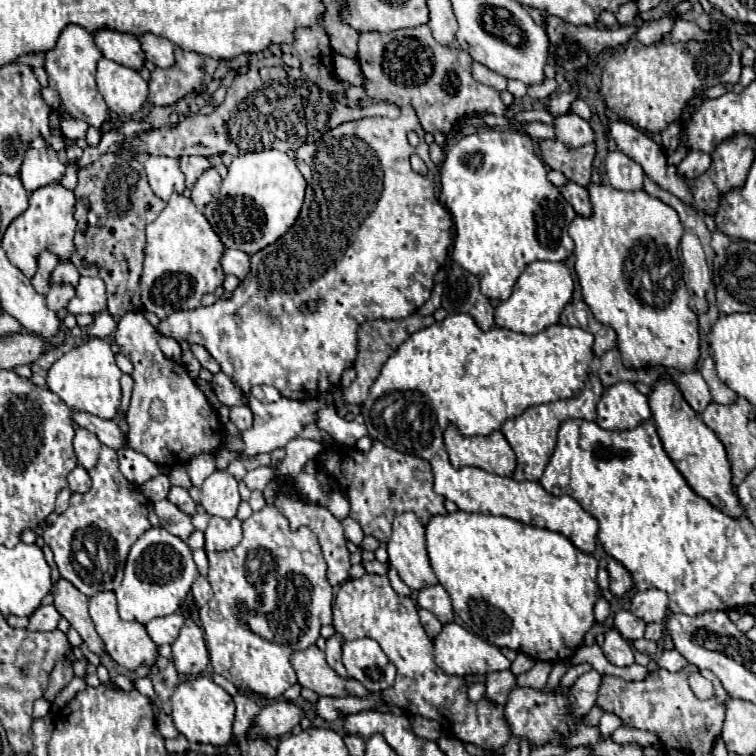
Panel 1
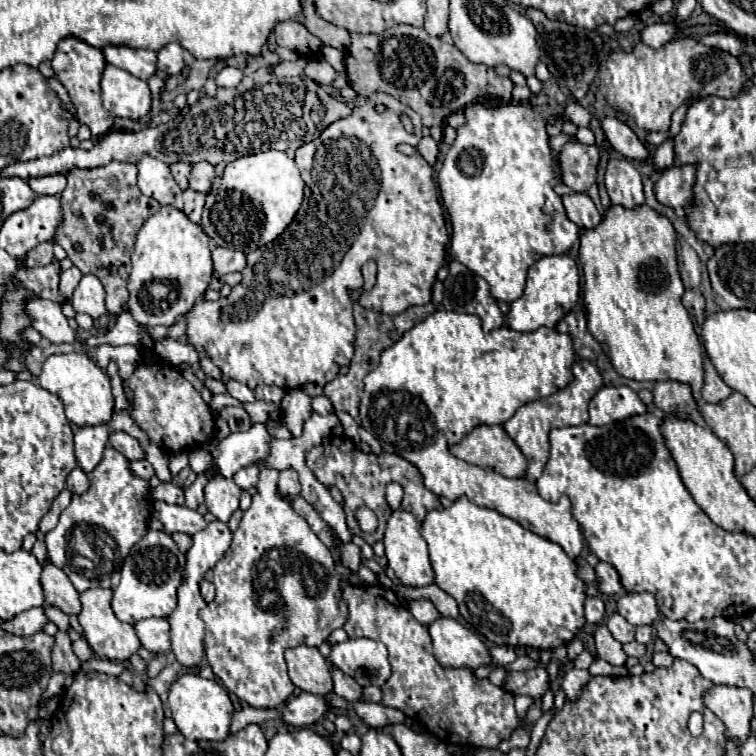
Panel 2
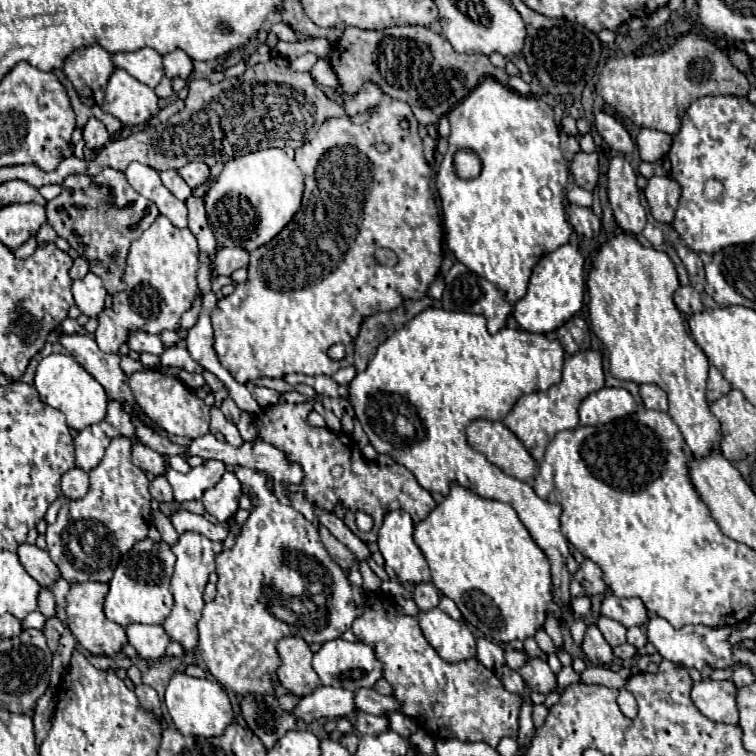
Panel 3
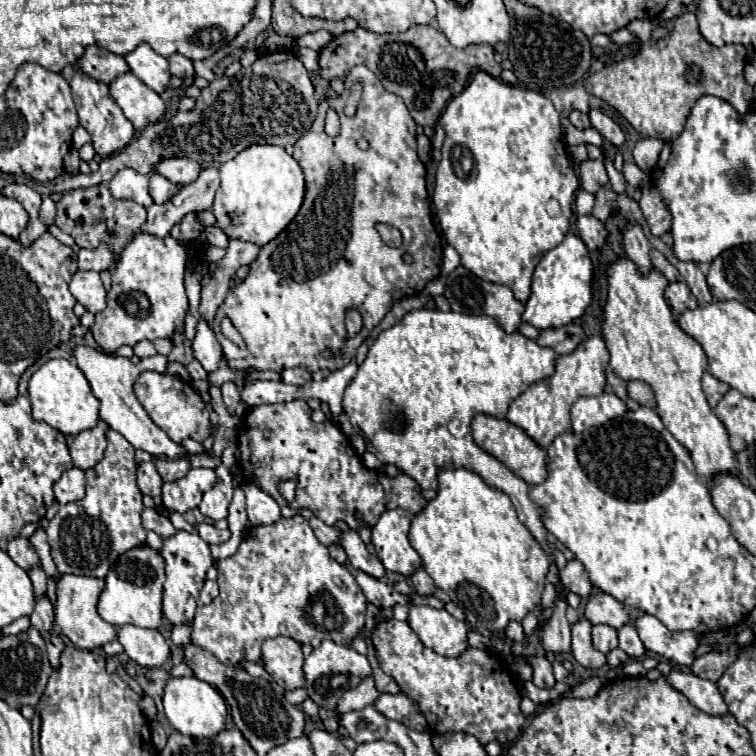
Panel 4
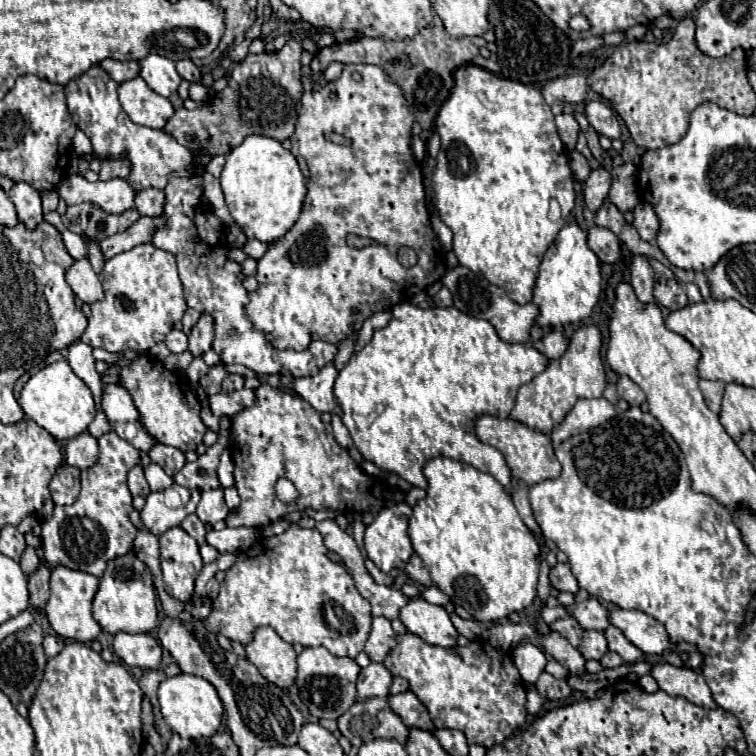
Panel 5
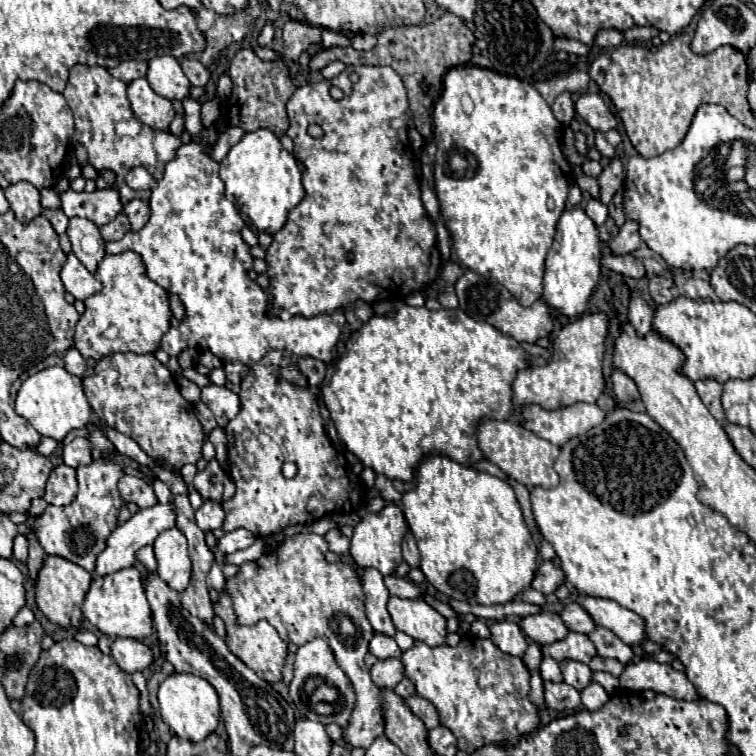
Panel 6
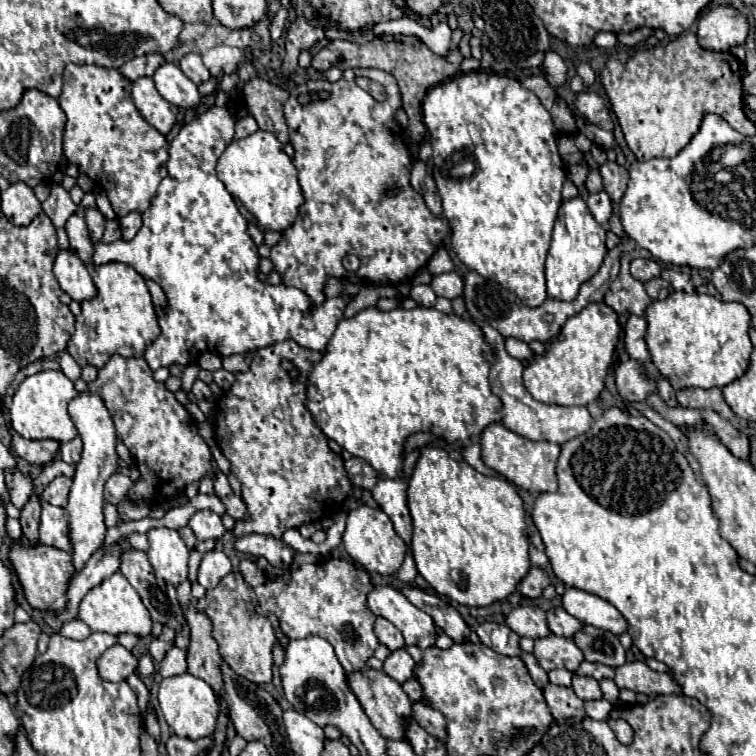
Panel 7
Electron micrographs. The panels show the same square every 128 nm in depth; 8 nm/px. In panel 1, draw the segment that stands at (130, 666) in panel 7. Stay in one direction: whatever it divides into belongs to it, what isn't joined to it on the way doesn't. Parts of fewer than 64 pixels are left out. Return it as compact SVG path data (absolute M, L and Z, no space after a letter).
M174 612L170 616L162 616L162 618L154 618L146 624L148 636L158 644L172 644L176 640L176 636L180 634L180 628L186 624L186 616L182 612Z

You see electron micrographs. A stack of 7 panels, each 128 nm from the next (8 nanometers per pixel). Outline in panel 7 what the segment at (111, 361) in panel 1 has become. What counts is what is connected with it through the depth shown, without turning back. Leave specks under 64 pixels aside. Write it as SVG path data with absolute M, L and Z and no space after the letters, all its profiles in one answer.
M62 370L38 372L34 376L28 376L16 390L12 406L10 406L10 422L12 422L14 430L28 440L52 438L58 442L68 442L78 436L76 426L68 414L68 402L76 396L78 396L78 392L76 392L72 380L68 380Z

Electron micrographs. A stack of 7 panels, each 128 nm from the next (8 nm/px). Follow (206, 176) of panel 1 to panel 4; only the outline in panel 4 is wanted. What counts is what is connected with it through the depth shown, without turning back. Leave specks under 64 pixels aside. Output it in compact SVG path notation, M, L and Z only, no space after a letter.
M172 158L172 160L162 160L154 172L166 176L170 182L178 184L178 186L186 186L192 184L198 174L200 174L200 164L190 160L190 158Z

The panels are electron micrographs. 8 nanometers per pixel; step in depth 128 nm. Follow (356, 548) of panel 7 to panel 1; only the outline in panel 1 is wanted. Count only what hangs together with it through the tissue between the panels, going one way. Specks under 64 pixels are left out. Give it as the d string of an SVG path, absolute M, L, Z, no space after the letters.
M414 512L396 516L392 524L392 538L388 540L388 556L390 564L412 590L438 584L426 552L424 526Z

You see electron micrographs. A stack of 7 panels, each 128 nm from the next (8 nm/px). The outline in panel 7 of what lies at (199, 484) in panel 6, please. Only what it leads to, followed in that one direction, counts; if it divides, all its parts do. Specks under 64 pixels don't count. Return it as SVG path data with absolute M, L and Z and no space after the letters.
M236 494L224 496L224 498L220 498L220 500L222 500L222 504L226 506L226 512L228 512L234 520L240 520L240 518L246 516L246 506L244 506L244 502L242 502Z

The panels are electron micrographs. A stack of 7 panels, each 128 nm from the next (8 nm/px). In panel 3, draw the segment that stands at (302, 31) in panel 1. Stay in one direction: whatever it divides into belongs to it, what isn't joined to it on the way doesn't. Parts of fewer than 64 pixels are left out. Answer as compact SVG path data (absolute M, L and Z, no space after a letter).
M276 22L276 24L272 24L270 26L270 30L280 38L280 40L284 40L284 42L296 42L296 40L304 40L298 32L294 32L288 24L284 24L284 22Z

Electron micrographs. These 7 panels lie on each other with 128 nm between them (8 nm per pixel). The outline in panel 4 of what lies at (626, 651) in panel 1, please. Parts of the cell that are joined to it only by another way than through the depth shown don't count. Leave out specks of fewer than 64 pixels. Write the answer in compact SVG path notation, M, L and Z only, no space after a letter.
M588 620L572 624L572 656L586 668L600 668L606 664L606 656L592 644L592 624Z

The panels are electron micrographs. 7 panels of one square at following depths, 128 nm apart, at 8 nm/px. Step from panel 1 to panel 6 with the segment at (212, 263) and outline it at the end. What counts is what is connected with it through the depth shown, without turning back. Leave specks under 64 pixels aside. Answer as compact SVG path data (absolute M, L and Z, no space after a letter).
M120 252L116 256L104 256L96 270L96 278L102 282L102 290L84 302L86 312L76 326L74 346L84 358L96 360L118 352L154 354L160 348L162 336L170 328L172 310L168 292L148 278L140 254Z

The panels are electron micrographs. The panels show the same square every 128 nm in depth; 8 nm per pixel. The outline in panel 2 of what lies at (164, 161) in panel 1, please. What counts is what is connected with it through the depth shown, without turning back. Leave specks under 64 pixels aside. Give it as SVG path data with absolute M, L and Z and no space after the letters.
M144 156L136 166L138 166L138 186L144 196L152 196L162 206L182 208L182 190L172 178L168 164L152 156Z

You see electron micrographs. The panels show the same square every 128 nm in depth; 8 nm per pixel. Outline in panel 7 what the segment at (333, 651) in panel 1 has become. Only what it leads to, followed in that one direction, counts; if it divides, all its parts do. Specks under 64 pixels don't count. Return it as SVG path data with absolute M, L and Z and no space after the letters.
M414 702L412 704L412 716L414 720L432 736L438 740L446 740L446 720L440 712L436 712L432 706L424 702Z

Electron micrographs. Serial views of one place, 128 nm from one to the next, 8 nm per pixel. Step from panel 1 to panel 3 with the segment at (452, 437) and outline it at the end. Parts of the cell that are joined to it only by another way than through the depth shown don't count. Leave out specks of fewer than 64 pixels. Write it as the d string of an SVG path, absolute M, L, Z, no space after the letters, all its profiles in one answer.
M474 420L466 428L466 438L470 448L484 454L504 474L524 482L536 476L538 464L502 422Z

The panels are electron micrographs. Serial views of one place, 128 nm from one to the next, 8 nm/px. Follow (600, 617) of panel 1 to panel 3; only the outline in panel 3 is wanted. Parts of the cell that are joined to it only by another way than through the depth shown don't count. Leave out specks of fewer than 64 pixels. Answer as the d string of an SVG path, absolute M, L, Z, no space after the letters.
M578 596L578 598L572 598L572 612L574 612L574 618L586 618L590 616L590 610L592 604L590 604L590 598L588 596Z

